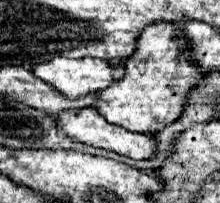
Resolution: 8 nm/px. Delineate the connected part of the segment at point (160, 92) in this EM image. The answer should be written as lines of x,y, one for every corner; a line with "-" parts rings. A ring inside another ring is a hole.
152,23
138,37
136,51
130,59
122,61
126,75
114,81
108,89
98,91
96,109
106,117
108,123
120,125
136,133
158,133
166,125
180,119
188,103
188,91
202,85
202,69
196,69
184,53
184,37
172,23

